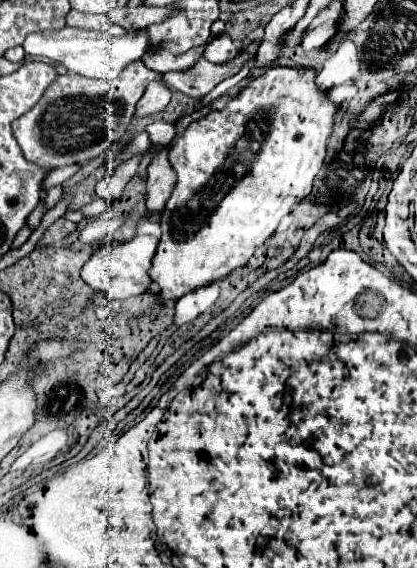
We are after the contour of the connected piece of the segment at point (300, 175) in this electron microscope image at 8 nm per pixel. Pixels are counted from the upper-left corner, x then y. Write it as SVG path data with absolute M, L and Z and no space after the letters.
M282 66L268 68L260 78L252 80L248 84L248 88L244 88L240 92L240 96L232 98L224 110L210 112L210 114L190 122L186 132L178 140L174 140L174 144L170 148L170 162L172 162L172 168L174 168L174 172L178 176L178 182L174 186L174 192L172 192L170 200L166 202L164 214L160 218L162 238L158 242L158 250L156 250L156 256L152 260L152 268L150 268L152 282L156 282L160 286L160 292L158 292L158 298L156 298L158 304L166 304L170 300L178 300L180 296L184 296L184 294L188 294L188 292L192 292L196 288L202 288L206 284L212 284L216 280L222 280L232 270L236 270L240 266L246 266L246 262L250 260L254 250L258 246L262 246L274 234L274 230L280 224L282 216L286 216L294 204L298 204L302 198L306 198L312 192L312 182L314 182L314 176L318 174L318 170L322 168L322 162L324 162L324 156L326 156L326 144L328 144L330 132L334 128L334 116L338 112L336 106L332 106L328 102L326 92L320 92L316 88L314 78L316 78L314 70L300 72L296 68L282 68Z

